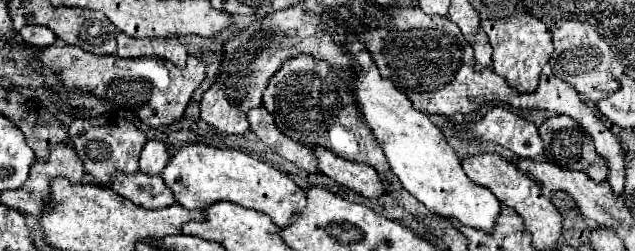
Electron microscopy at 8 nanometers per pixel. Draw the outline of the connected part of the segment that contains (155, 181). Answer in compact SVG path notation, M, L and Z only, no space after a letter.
M118 171L104 187L144 209L164 209L174 205L174 195L170 195L170 189L166 183L162 183L162 179L158 179L158 175L146 175L142 171Z

